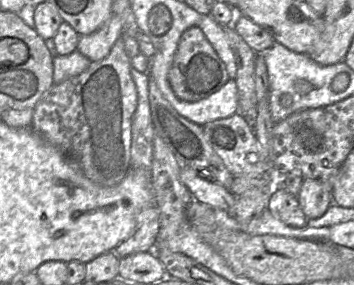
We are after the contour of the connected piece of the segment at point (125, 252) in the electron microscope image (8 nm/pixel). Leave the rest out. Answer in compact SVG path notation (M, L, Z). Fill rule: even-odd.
M154 203L138 214L135 233L114 249L115 254L123 258L139 252L151 252L159 229L159 208Z

